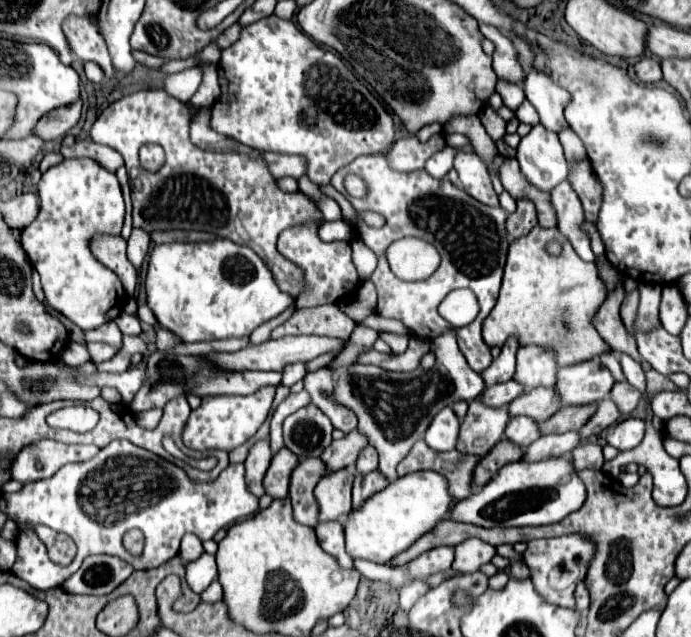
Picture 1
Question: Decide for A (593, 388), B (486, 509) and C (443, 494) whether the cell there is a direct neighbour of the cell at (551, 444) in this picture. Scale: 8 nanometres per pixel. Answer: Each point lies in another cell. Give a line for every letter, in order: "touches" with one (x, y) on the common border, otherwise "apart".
A: apart
B: touches (544, 458)
C: apart

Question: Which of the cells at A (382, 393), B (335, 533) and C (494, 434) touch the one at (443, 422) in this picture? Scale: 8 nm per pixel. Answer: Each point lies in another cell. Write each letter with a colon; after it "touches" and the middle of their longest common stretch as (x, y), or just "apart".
A: touches (433, 417)
B: apart
C: touches (458, 434)

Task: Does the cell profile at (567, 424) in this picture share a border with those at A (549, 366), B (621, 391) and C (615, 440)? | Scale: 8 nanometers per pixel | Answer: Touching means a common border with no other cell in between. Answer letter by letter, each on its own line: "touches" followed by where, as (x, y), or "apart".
A: apart
B: apart
C: apart

